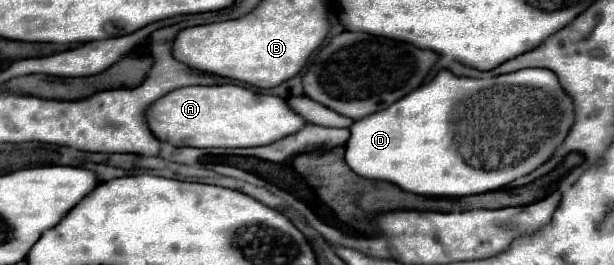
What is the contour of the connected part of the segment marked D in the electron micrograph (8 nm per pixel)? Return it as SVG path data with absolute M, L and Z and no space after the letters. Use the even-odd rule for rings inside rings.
M527 68L527 70L517 70L511 74L503 74L503 76L493 76L487 80L479 80L479 78L457 78L453 76L449 70L441 70L431 82L419 86L417 90L409 92L405 98L397 100L393 106L371 114L369 118L361 118L355 120L351 130L351 138L345 144L345 162L347 166L369 180L385 180L391 184L397 184L401 190L413 192L413 194L421 194L421 196L449 196L449 198L459 198L459 196L471 196L471 194L483 194L483 192L491 192L491 190L499 190L503 186L507 186L509 182L513 182L515 178L521 178L529 172L533 172L537 166L541 166L543 162L549 160L549 156L555 152L555 148L565 140L569 128L573 124L573 102L571 98L563 92L563 88L557 82L557 76L551 70L541 70L541 68Z

